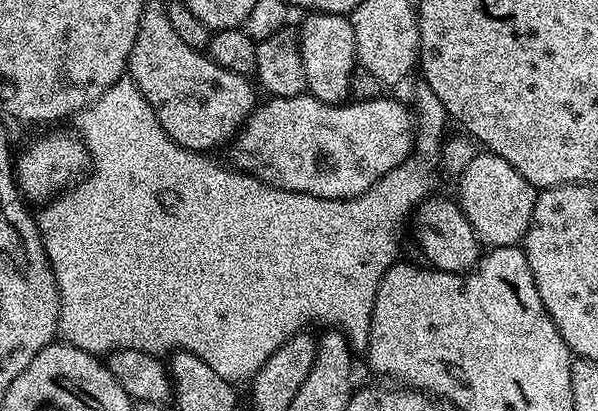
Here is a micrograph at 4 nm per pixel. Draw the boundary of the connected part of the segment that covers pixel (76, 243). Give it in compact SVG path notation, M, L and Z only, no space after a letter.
M129 77L118 79L99 99L79 111L73 120L73 130L86 146L88 174L79 178L69 189L55 195L39 210L43 211L36 215L38 232L42 234L42 244L58 286L58 335L70 346L99 357L109 356L111 351L120 349L136 349L159 357L176 351L187 351L200 357L200 361L206 362L214 372L220 373L224 381L241 385L242 382L245 384L253 380L260 365L264 365L264 361L268 361L268 357L272 357L272 353L276 353L276 349L280 349L284 341L294 335L303 334L309 328L306 327L309 323L326 319L329 315L370 316L376 305L376 289L380 289L384 273L399 258L398 235L394 232L393 217L374 215L374 210L398 203L399 213L409 216L423 199L431 198L435 194L438 171L440 175L440 160L444 151L438 146L446 135L446 123L448 124L444 101L440 101L440 97L432 93L426 82L418 81L414 87L412 111L415 125L414 149L410 152L409 160L384 173L384 177L380 177L376 185L369 187L357 199L325 199L273 187L244 171L231 169L229 166L221 167L216 160L210 159L214 157L209 154L189 151L176 145L168 137L168 133L164 133L160 121L156 121L156 113L152 105L144 101L140 89L136 89Z

